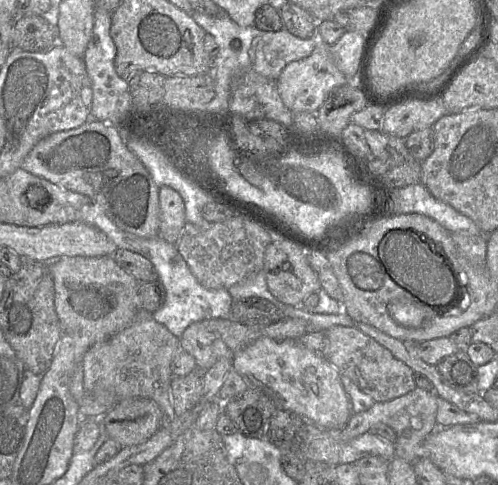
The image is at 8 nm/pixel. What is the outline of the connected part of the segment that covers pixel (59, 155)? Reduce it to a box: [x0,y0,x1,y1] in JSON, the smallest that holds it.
[21,121,160,237]

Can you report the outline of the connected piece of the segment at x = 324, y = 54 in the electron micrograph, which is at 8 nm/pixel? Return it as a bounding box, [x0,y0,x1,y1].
[276,22,349,113]

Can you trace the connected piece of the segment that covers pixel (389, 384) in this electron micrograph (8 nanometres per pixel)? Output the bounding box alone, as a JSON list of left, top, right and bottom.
[323,326,416,402]

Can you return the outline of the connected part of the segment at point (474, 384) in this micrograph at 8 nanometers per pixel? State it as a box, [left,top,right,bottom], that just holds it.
[436,350,479,394]

